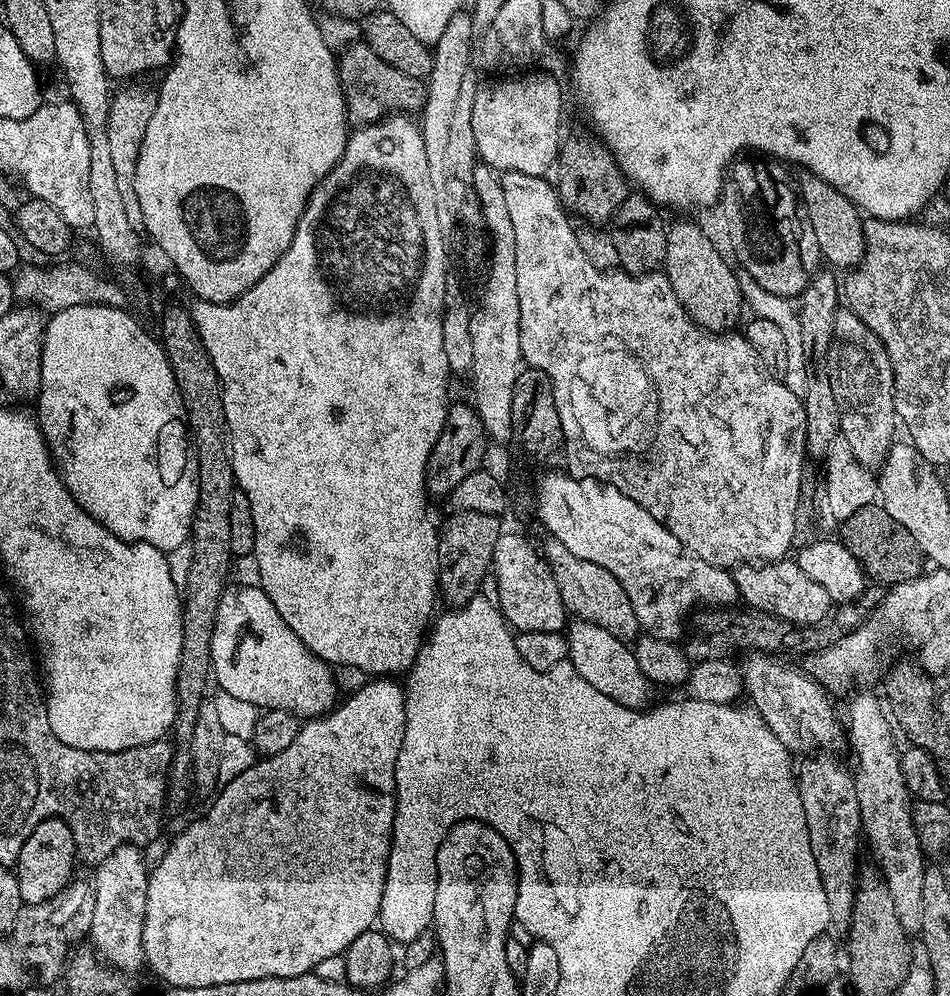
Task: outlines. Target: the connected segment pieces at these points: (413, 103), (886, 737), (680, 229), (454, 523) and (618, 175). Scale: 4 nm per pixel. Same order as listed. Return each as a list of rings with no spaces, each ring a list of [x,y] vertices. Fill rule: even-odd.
[[[363,42],[352,44],[344,53],[339,53],[338,67],[340,86],[344,90],[344,106],[348,109],[348,119],[353,125],[373,124],[375,120],[389,114],[416,114],[424,107],[425,81],[410,74],[402,74],[402,70],[390,66],[390,62],[382,62],[382,58],[378,58],[378,54],[374,54],[374,50]]]
[[[868,690],[857,691],[860,693],[849,702],[848,724],[846,720],[846,740],[856,747],[854,779],[862,836],[867,847],[868,844],[872,847],[872,856],[880,867],[877,868],[879,875],[883,876],[884,884],[890,890],[890,898],[894,898],[898,922],[902,922],[910,934],[916,934],[922,926],[922,874],[926,867],[926,853],[920,846],[912,821],[914,804],[902,778],[900,752],[892,737],[893,725],[881,701],[876,701],[870,693],[864,691]]]
[[[680,220],[677,222],[677,224],[669,223],[667,225],[668,230],[668,241],[666,242],[666,254],[664,255],[664,262],[662,265],[662,272],[663,275],[667,276],[668,281],[670,282],[670,286],[674,286],[674,294],[678,294],[678,302],[682,302],[682,306],[686,310],[686,314],[690,314],[690,318],[692,321],[696,323],[696,325],[699,326],[699,328],[706,329],[707,332],[730,332],[733,331],[737,326],[741,323],[740,320],[740,311],[745,311],[746,308],[746,301],[744,299],[744,293],[742,291],[742,280],[741,277],[738,275],[736,277],[737,269],[733,267],[731,268],[730,265],[728,265],[728,260],[726,257],[723,256],[722,253],[719,252],[718,249],[716,249],[716,244],[714,241],[711,240],[710,237],[707,236],[706,233],[703,232],[702,229],[699,228],[696,224],[691,224],[688,220]]]
[[[452,512],[445,524],[438,528],[438,585],[439,595],[453,609],[469,604],[481,591],[484,575],[489,575],[492,566],[494,544],[502,533],[500,516],[474,514],[473,512]]]
[[[595,135],[563,137],[558,157],[560,181],[554,187],[560,193],[561,205],[573,217],[581,216],[592,226],[604,226],[611,221],[618,206],[630,194],[630,184],[615,155]]]

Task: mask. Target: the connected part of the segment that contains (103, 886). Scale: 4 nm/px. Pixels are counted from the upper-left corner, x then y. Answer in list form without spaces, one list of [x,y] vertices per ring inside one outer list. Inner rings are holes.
[[[123,844],[118,850],[111,852],[107,859],[95,869],[94,887],[94,922],[90,933],[90,944],[101,960],[121,972],[136,973],[138,968],[144,968],[144,947],[142,946],[142,930],[146,922],[146,890],[148,889],[149,865],[144,865],[144,856],[139,847],[134,844]]]

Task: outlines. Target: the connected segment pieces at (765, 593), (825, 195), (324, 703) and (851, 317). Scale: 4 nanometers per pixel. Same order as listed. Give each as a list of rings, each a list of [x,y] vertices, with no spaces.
[[[785,558],[771,562],[745,562],[735,565],[732,578],[737,584],[739,599],[749,609],[760,609],[792,624],[818,624],[830,616],[834,601],[814,578],[810,578],[796,564],[795,559]]]
[[[801,171],[798,195],[806,223],[814,230],[814,236],[820,247],[821,257],[828,260],[833,269],[851,270],[864,256],[864,220],[862,213],[851,200],[847,200],[834,186],[812,172]]]
[[[255,583],[235,584],[225,588],[222,602],[218,602],[218,618],[214,622],[214,638],[210,642],[215,687],[217,684],[221,693],[253,703],[259,710],[281,708],[299,718],[315,718],[331,712],[338,703],[333,665],[318,658],[302,642],[302,638],[286,626],[263,588]]]
[[[844,306],[833,317],[832,345],[829,346],[829,364],[831,385],[834,386],[835,397],[840,411],[840,436],[848,443],[851,457],[860,463],[865,470],[879,470],[884,464],[888,449],[894,442],[898,417],[896,414],[896,395],[893,394],[894,378],[892,377],[892,363],[888,360],[888,351],[884,343],[858,318],[858,314],[851,308]]]

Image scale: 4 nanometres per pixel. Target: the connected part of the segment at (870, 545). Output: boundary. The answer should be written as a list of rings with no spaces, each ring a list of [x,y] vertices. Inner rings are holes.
[[[871,504],[862,507],[844,520],[840,528],[842,528],[840,538],[858,558],[869,579],[874,578],[884,583],[884,586],[891,586],[909,581],[923,573],[923,552],[914,541],[914,536],[887,514],[883,505]]]

